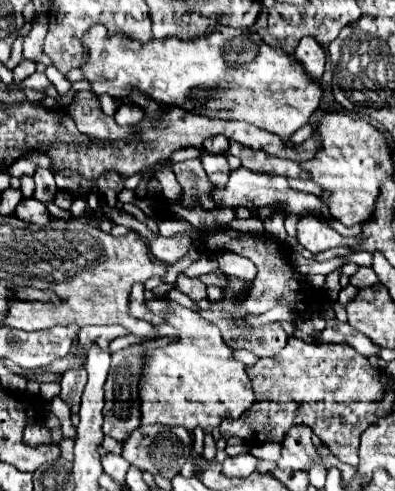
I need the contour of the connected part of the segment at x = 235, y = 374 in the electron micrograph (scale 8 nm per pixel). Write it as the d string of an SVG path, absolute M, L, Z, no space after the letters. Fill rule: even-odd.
M145 301L145 305L159 311L163 319L177 329L177 341L145 353L139 379L139 401L143 403L141 425L183 425L189 431L201 427L205 433L211 433L219 427L219 417L237 419L243 415L255 401L251 381L245 365L235 361L233 349L223 343L219 329L197 311L181 307L175 301L167 301L167 311L161 303L157 303L157 309L153 301Z

